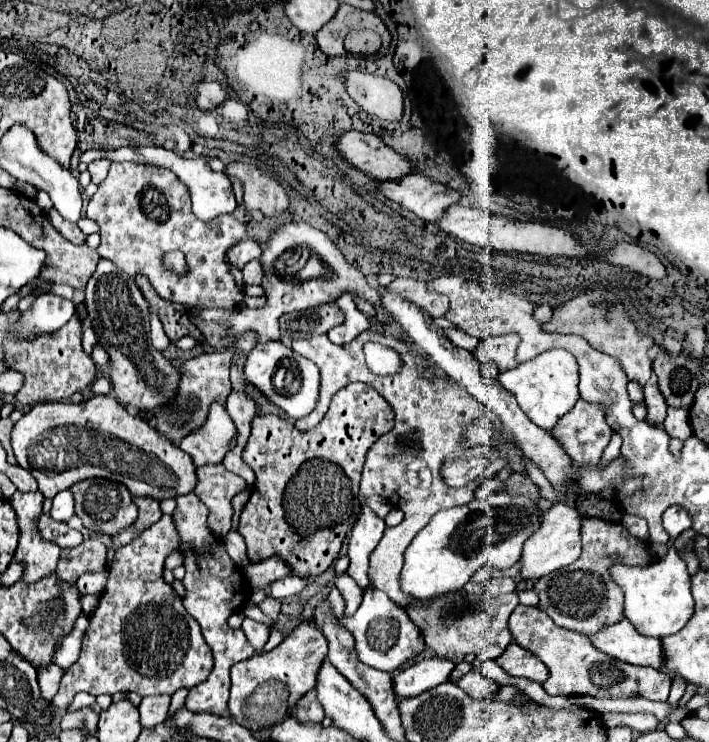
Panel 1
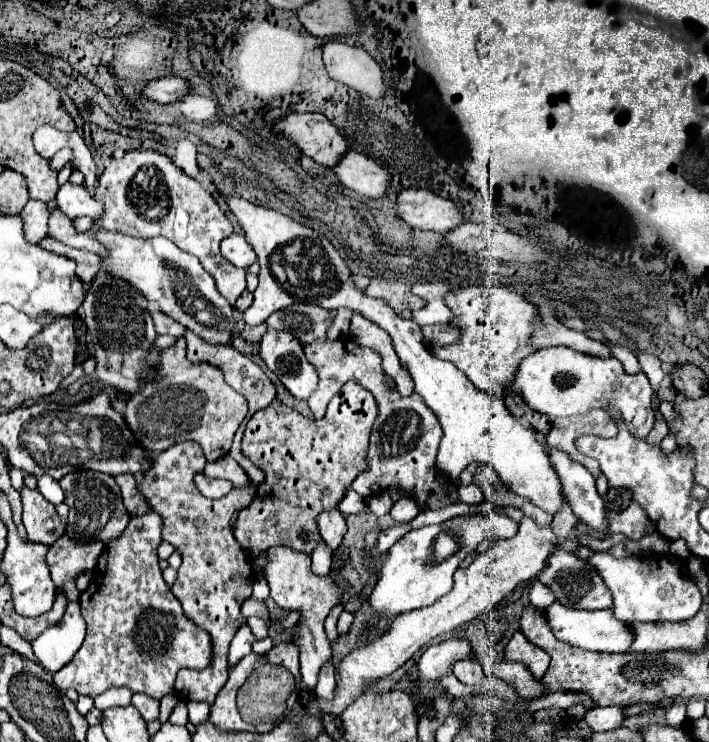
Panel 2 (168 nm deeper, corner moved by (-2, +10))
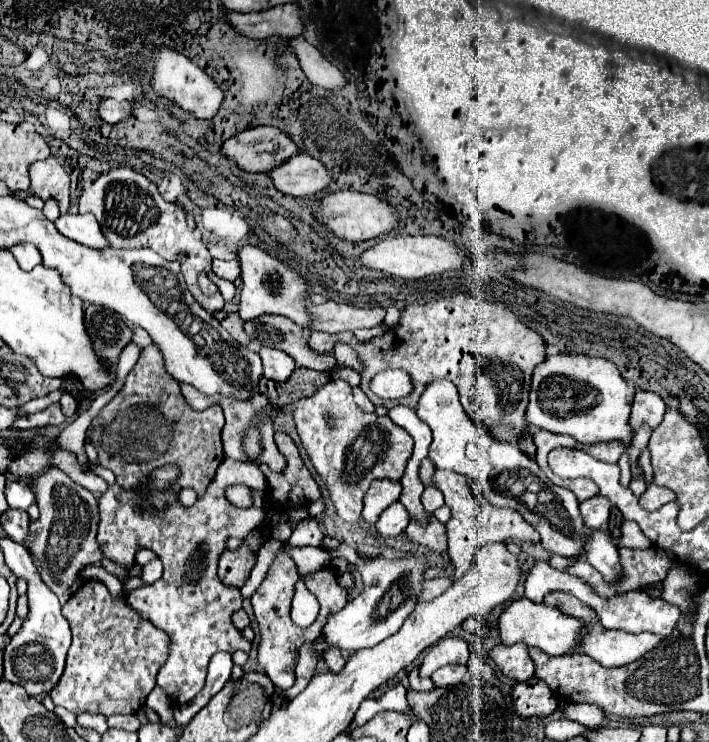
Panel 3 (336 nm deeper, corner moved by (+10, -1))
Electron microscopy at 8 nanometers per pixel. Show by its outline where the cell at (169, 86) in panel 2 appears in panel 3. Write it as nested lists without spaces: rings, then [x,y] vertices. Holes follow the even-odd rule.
[[[102,100],[98,106],[98,116],[106,124],[116,124],[124,118],[130,118],[130,102],[128,100]]]

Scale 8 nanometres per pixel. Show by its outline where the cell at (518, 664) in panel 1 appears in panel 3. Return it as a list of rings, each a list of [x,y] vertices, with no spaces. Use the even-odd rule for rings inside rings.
[[[498,644],[490,650],[490,658],[504,676],[516,682],[526,682],[534,676],[534,662],[530,660],[528,646],[524,644],[514,644],[514,646]]]

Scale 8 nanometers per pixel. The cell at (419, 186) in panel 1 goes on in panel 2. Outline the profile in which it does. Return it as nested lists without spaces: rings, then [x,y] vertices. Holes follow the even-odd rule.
[[[348,151],[344,155],[344,161],[332,167],[332,171],[336,173],[342,185],[350,187],[362,197],[380,199],[380,197],[388,197],[394,193],[392,175],[388,175],[386,167],[382,167],[380,163],[376,163],[374,159],[362,153]]]

